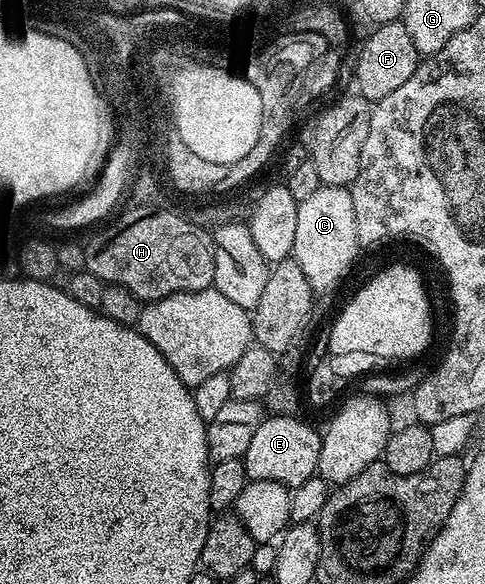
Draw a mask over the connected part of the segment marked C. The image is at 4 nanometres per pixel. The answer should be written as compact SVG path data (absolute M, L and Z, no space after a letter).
M322 185L297 206L295 219L295 247L292 260L303 267L303 275L314 291L333 289L349 273L357 257L359 242L355 231L355 207L344 185Z

